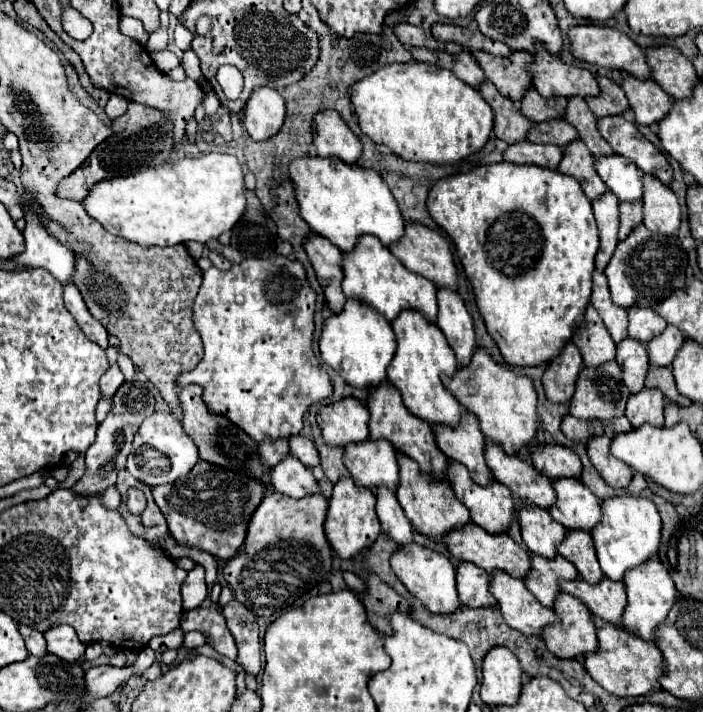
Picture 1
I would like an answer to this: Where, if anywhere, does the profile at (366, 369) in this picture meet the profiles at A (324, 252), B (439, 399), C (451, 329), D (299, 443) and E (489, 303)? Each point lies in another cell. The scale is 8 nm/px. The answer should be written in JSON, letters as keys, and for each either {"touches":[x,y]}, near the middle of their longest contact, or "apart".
{"A":{"touches":[342,310]},"B":{"touches":[395,349]},"C":"apart","D":"apart","E":"apart"}

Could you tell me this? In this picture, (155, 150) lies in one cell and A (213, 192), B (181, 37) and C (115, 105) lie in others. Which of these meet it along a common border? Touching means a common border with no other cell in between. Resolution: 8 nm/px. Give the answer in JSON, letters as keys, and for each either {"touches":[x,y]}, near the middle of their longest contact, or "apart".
{"A":{"touches":[120,176]},"B":"apart","C":{"touches":[123,113]}}

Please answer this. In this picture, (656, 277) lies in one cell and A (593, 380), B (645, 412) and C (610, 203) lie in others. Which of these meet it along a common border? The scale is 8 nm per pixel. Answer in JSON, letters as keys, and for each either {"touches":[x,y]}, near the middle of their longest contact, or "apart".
{"A":"apart","B":"apart","C":{"touches":[611,257]}}

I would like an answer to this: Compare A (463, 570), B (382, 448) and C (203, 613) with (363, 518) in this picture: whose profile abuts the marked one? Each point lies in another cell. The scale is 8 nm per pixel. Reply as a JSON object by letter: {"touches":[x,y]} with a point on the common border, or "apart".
{"A":"apart","B":{"touches":[360,486]},"C":"apart"}

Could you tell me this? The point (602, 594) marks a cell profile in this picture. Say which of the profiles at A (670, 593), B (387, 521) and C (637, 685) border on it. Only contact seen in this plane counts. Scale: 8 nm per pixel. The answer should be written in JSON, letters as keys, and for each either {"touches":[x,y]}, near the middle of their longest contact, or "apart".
{"A":{"touches":[626,604]},"B":"apart","C":{"touches":[609,623]}}

